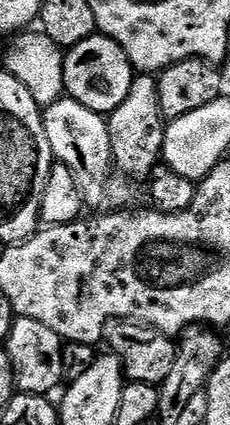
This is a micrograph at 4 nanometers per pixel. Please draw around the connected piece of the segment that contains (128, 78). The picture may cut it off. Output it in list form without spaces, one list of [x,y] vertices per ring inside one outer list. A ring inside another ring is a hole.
[[[99,32],[91,34],[82,44],[71,47],[64,56],[65,91],[67,97],[94,112],[107,116],[126,100],[134,77],[132,61],[112,38]]]

